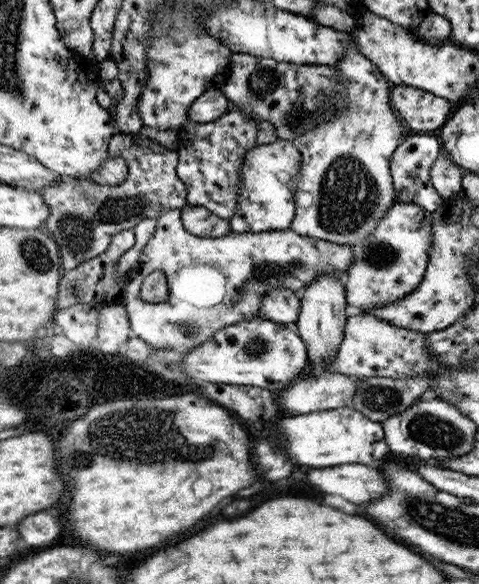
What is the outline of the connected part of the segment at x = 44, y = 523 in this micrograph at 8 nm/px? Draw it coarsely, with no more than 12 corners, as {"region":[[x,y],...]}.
{"region":[[46,512],[18,524],[21,541],[42,546],[60,536],[62,526]]}

